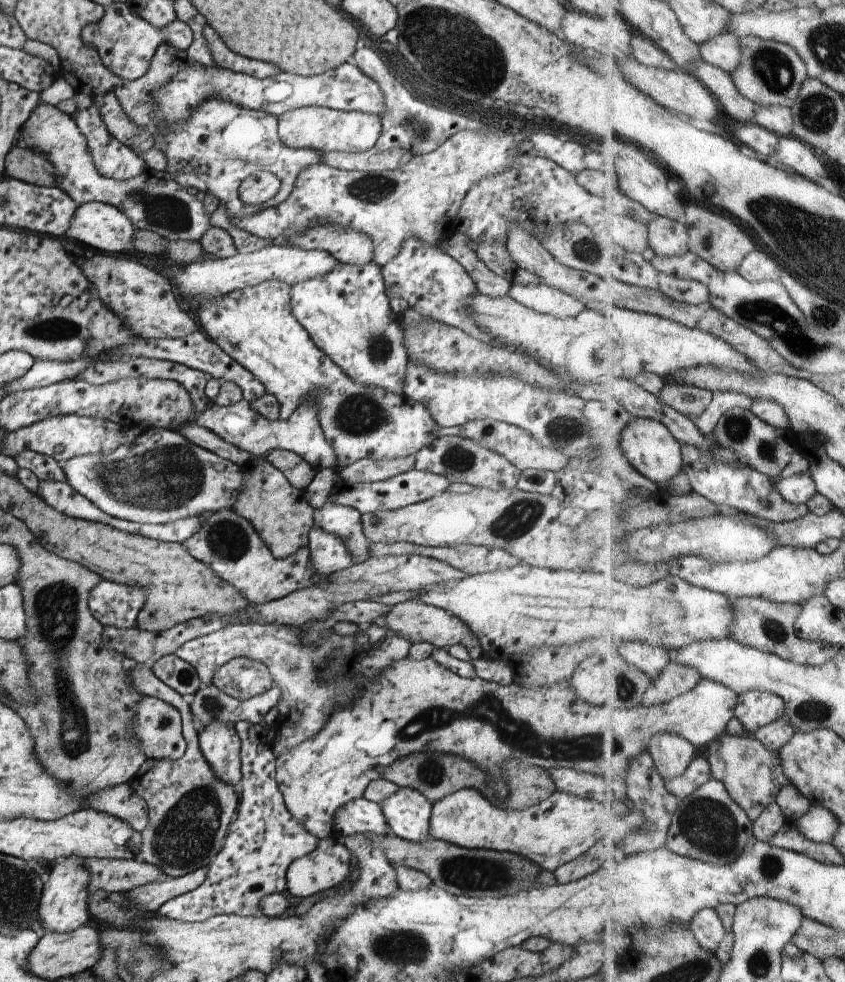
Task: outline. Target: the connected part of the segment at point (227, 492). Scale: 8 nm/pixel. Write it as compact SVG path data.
M146 428L131 445L114 452L82 455L63 462L67 483L93 502L103 513L135 523L164 524L186 517L230 509L245 485L243 470L235 462L190 442L179 430Z

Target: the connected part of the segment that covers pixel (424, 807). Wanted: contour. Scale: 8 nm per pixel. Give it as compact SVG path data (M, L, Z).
M400 787L380 805L390 833L407 841L420 842L430 836L433 804L412 787Z

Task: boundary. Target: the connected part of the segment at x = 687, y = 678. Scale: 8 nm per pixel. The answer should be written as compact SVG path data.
M672 662L662 678L654 681L642 705L655 707L672 702L694 690L704 678L705 676L697 668Z

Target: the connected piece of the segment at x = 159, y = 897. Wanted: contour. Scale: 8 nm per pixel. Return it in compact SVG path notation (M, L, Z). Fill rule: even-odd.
M199 868L181 877L169 877L164 882L136 887L126 893L127 903L138 907L143 912L157 913L166 901L198 888L206 880L207 868Z

